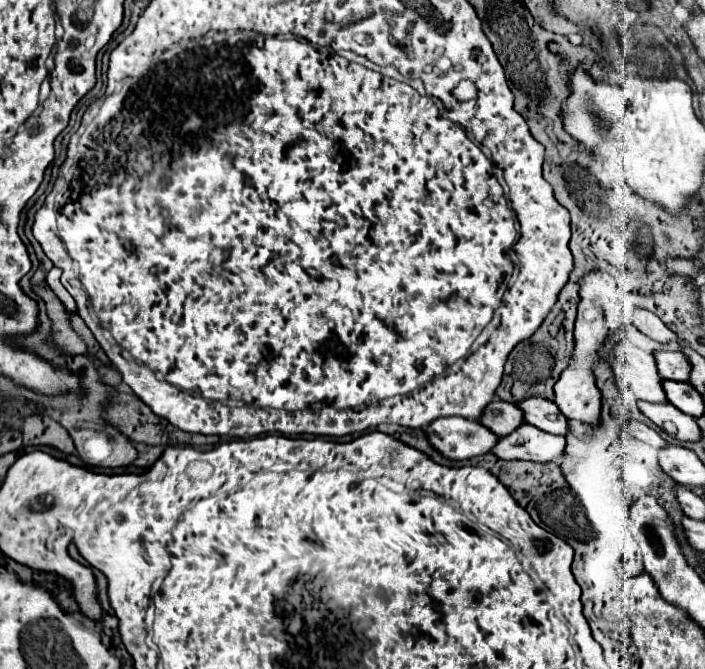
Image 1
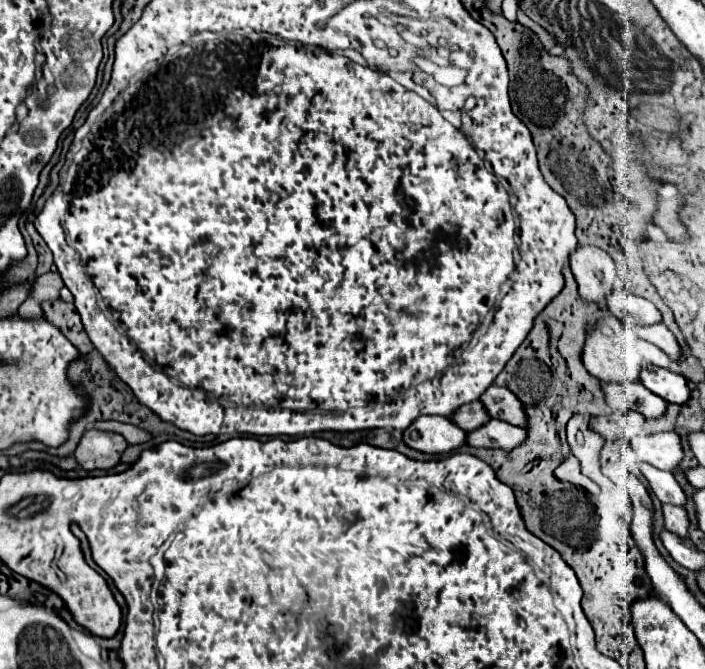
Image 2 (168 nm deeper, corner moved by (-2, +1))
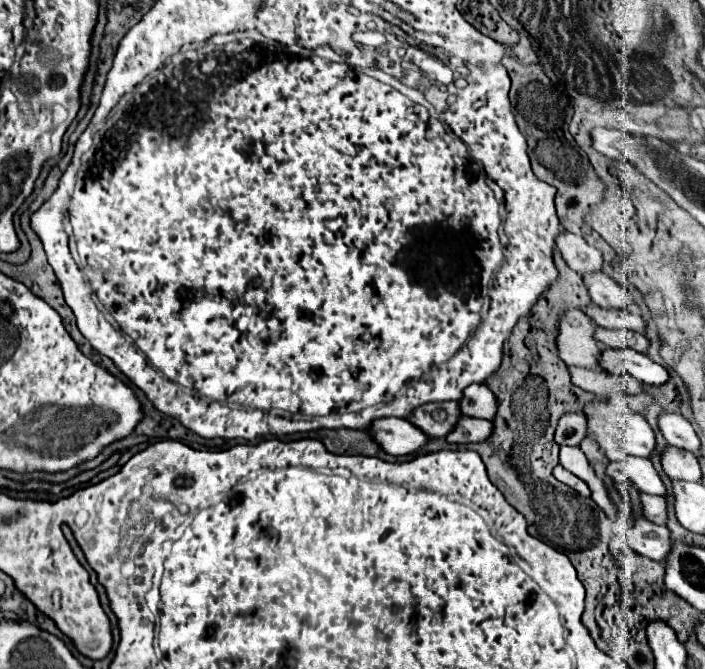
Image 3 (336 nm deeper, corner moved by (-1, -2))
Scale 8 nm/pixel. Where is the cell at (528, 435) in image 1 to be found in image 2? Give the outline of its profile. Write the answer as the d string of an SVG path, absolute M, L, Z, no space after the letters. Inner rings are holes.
M492 419L480 429L468 433L468 445L512 451L516 445L522 445L526 437L528 437L528 431L524 427L516 427L516 425L508 425L506 421Z

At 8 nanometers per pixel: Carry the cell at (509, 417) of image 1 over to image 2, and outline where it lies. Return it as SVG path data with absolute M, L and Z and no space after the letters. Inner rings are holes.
M476 401L476 403L468 403L466 407L460 407L450 419L456 425L460 425L464 431L472 431L474 427L480 427L480 425L488 423L492 417L488 415L486 407L480 401Z

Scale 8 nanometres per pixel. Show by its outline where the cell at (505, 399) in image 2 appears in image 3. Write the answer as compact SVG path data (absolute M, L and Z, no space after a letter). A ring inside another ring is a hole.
M471 384L463 390L463 400L459 400L459 410L465 416L493 420L497 412L497 398L485 384Z

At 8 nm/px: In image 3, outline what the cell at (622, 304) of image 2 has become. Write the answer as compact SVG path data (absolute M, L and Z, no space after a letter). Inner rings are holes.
M591 272L591 274L583 276L583 280L585 280L585 286L589 290L591 300L597 306L603 306L603 308L625 308L625 310L633 308L631 296L613 278L609 278L607 274Z

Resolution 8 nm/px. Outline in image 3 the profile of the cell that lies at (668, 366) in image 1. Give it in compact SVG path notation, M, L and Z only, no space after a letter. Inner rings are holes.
M595 326L595 340L605 344L607 348L633 348L637 352L647 350L649 342L643 334L633 332L633 330L611 330L611 328L601 328Z

